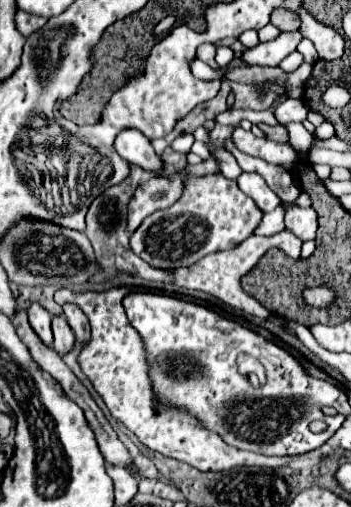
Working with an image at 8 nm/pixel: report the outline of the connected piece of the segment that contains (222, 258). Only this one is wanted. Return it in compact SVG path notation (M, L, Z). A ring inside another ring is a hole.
M287 229L277 233L277 235L271 235L271 237L249 237L245 243L241 243L235 249L207 255L201 261L197 261L197 263L193 263L189 267L173 269L173 283L179 285L179 287L185 287L185 289L203 291L203 293L219 299L221 303L229 305L233 311L239 311L243 315L253 315L253 317L259 317L259 319L267 319L271 313L265 311L265 307L261 307L261 303L257 303L255 299L245 295L245 291L241 289L241 277L247 275L271 247L281 247L281 251L285 251L289 257L299 259L301 243L303 241L299 237L295 237L291 231L287 231Z

